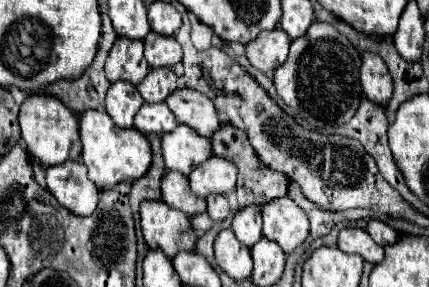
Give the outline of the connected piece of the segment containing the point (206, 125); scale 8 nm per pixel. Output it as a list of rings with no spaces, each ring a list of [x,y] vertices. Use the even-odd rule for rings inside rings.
[[[176,89],[166,99],[166,105],[170,107],[178,123],[186,123],[204,137],[212,137],[212,133],[220,127],[216,109],[210,99],[194,89]]]

